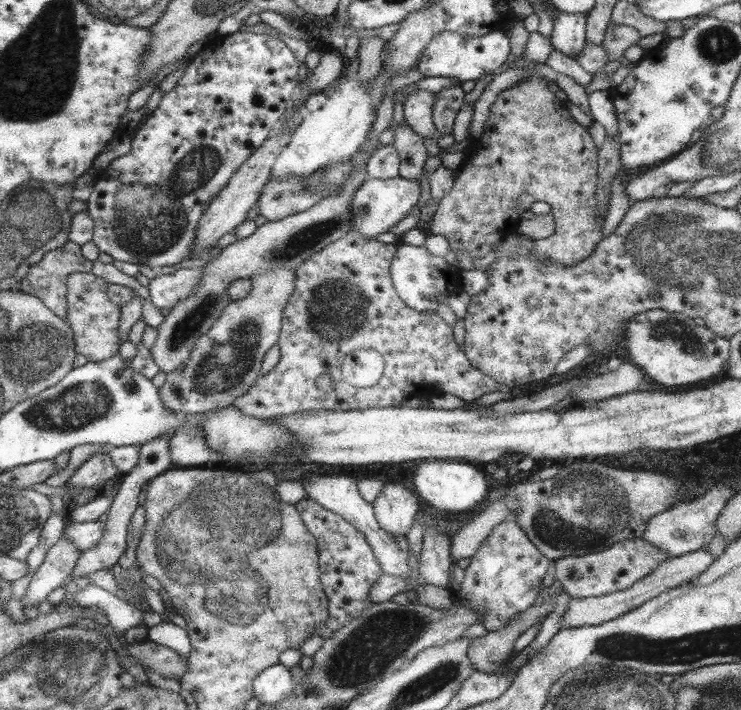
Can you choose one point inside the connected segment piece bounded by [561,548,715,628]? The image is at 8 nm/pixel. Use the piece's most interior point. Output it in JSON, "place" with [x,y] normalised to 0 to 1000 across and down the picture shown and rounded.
{"place":[910,806]}

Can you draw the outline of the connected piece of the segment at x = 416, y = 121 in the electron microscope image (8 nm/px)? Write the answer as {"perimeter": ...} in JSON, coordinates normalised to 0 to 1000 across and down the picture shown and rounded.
{"perimeter":[[[561,125],[544,144],[544,159],[548,176],[559,182],[572,196],[586,194],[587,132],[572,125]]]}

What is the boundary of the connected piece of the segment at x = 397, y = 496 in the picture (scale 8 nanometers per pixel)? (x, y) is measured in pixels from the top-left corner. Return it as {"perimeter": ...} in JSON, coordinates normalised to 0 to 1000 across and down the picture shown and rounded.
{"perimeter":[[[529,677],[520,679],[503,711],[511,738],[532,761],[534,754],[552,755],[560,727],[568,718],[559,692]]]}

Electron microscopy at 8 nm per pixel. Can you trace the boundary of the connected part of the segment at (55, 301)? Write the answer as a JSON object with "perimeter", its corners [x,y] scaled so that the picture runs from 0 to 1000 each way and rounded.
{"perimeter":[[[94,339],[81,352],[63,355],[61,362],[47,375],[43,375],[38,389],[30,394],[26,406],[34,413],[53,417],[78,445],[92,451],[94,442],[93,430],[93,403],[92,393],[94,386],[104,383],[126,383],[128,368],[119,366],[111,358],[111,348]]]}

